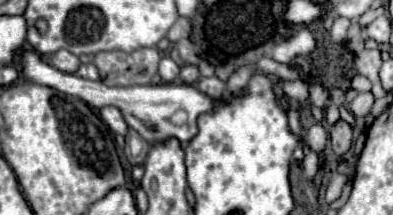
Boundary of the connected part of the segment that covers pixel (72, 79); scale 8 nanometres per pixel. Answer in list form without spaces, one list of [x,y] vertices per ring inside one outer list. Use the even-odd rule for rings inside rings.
[[[24,49],[22,53],[22,73],[26,79],[48,85],[52,89],[58,89],[62,93],[74,95],[88,105],[102,109],[102,107],[118,107],[128,121],[132,129],[136,129],[142,139],[146,139],[150,145],[156,141],[164,141],[168,137],[176,137],[182,143],[190,141],[196,135],[196,117],[202,113],[208,113],[218,105],[218,101],[210,99],[202,91],[196,89],[196,85],[186,85],[186,83],[160,83],[160,85],[132,85],[132,87],[108,87],[102,81],[88,81],[78,77],[76,73],[62,73],[56,67],[52,67],[48,61],[44,61],[36,51]]]

